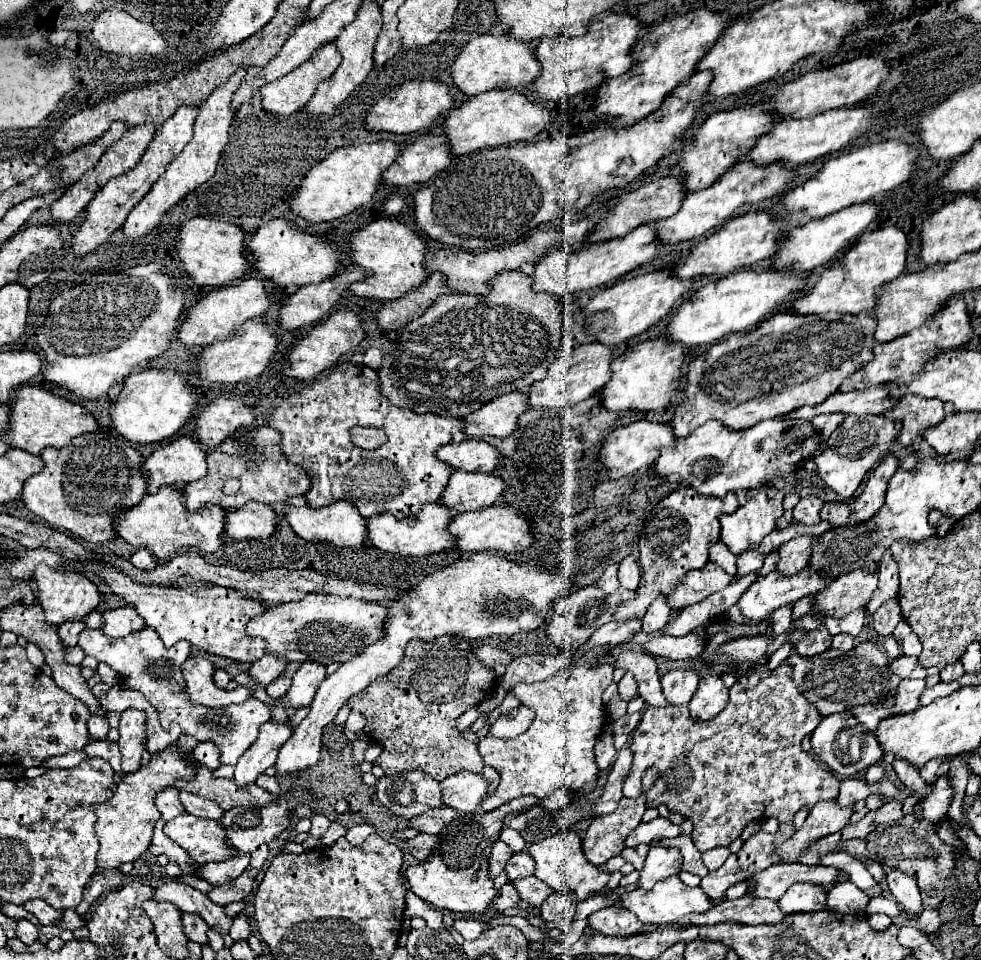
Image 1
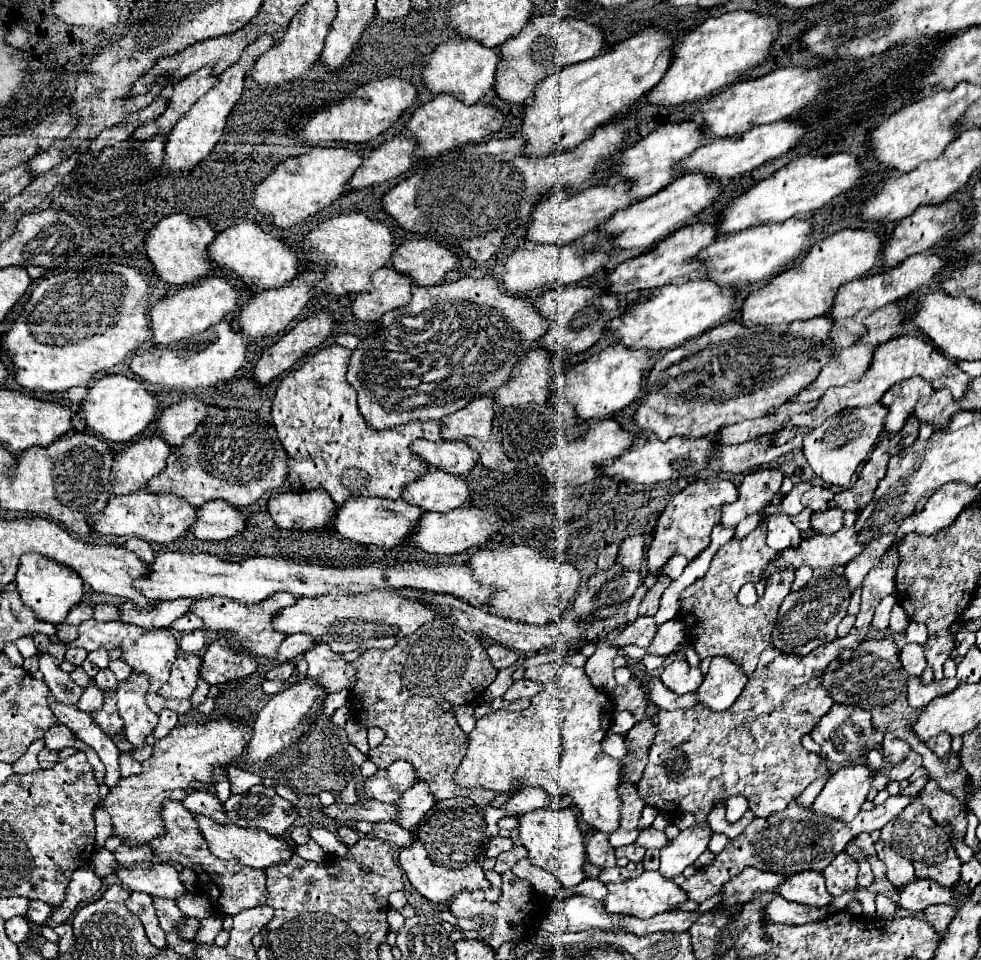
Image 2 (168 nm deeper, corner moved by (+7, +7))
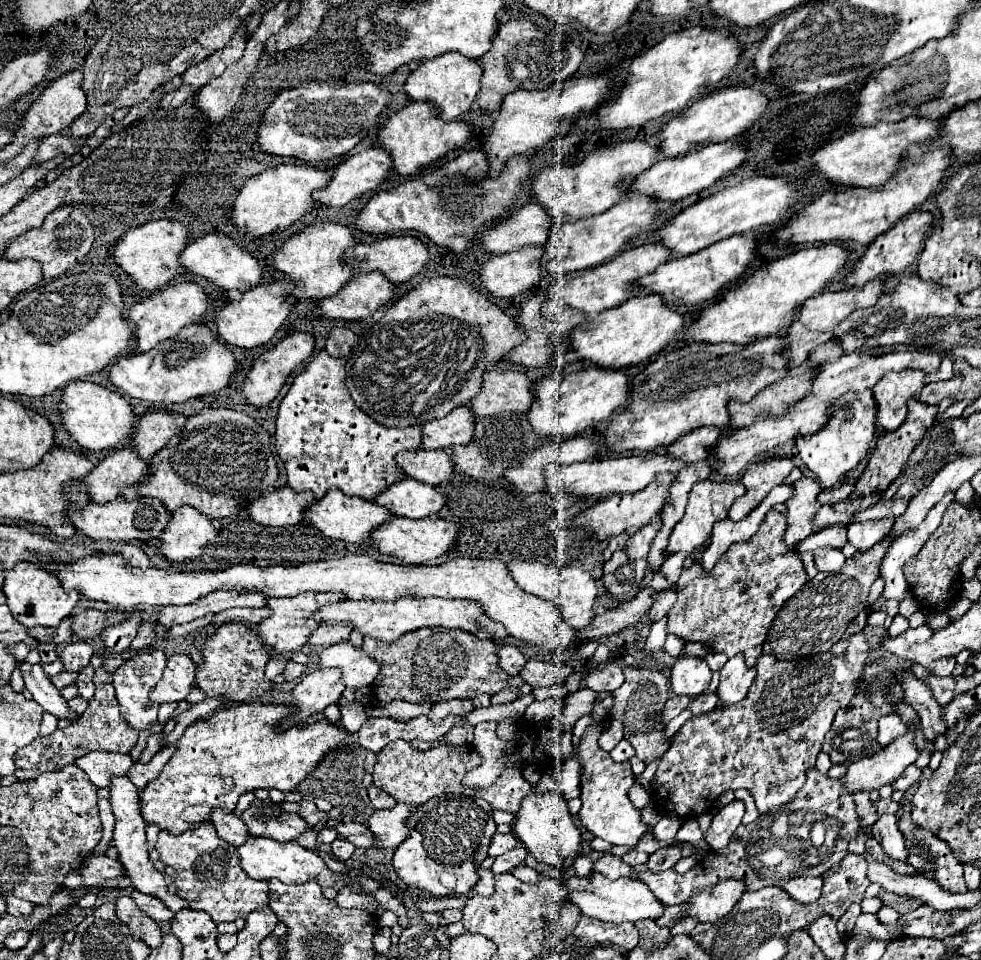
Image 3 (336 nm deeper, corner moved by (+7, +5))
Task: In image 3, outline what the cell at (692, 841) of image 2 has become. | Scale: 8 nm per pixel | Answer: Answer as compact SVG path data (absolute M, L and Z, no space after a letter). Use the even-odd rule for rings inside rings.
M731 801L729 805L725 805L713 819L713 825L709 827L709 831L705 831L705 839L709 843L711 849L725 849L731 835L735 833L735 829L741 825L741 819L745 815L745 803L743 801Z

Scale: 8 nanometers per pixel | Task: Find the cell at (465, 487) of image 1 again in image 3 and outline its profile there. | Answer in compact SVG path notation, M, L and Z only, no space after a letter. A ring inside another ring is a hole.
M403 479L401 483L393 483L387 491L379 493L373 499L377 505L383 505L395 517L407 519L423 519L439 513L443 507L443 497L433 485L419 483L415 479Z

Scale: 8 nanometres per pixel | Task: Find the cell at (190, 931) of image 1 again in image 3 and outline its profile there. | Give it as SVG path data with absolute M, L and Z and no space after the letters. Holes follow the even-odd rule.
M131 891L129 895L131 895L133 901L137 903L137 907L139 907L143 913L147 913L147 917L151 917L151 919L155 919L155 921L171 921L173 913L171 913L167 907L163 907L163 903L161 903L159 899L155 899L155 897L151 897L151 895L143 895L143 893L139 893L139 891Z

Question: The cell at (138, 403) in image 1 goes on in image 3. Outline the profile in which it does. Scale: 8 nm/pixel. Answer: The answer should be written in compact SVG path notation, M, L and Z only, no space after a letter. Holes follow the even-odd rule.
M89 381L69 383L61 393L61 403L61 419L65 431L79 443L79 447L89 451L103 451L123 443L135 425L133 407L125 401L125 397Z

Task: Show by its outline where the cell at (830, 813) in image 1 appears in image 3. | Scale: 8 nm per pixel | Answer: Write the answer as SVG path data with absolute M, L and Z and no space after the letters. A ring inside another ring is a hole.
M911 725L903 735L899 735L899 739L889 743L879 753L849 765L845 787L853 795L859 789L873 791L883 785L891 785L907 765L917 761L919 753L921 751L915 745L915 725Z

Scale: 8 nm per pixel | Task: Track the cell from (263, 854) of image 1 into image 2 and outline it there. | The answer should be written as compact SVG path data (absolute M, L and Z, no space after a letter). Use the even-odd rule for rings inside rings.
M163 801L163 823L165 823L165 833L150 843L153 855L159 859L179 861L183 867L189 867L195 871L198 888L211 897L211 901L217 909L223 909L229 915L237 915L243 909L251 909L251 907L265 903L268 895L265 873L255 871L255 869L245 869L245 865L239 865L238 862L231 863L231 861L213 857L207 849L207 841L203 839L203 835L197 829L195 819L179 801L177 803Z

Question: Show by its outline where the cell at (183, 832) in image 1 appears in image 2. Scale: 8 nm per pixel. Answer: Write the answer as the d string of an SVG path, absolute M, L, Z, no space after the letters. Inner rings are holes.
M195 815L195 821L197 821L201 835L205 837L205 841L209 845L209 851L217 859L225 859L225 861L237 859L239 863L249 865L253 869L265 869L265 867L275 865L275 863L285 863L293 855L293 849L287 847L285 839L267 835L263 829L243 829L243 827L233 825L233 823L219 825L217 821L211 821L209 817L203 817L203 815Z

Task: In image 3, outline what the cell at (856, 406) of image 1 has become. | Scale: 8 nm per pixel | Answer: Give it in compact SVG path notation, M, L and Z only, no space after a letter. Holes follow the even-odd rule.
M701 427L701 429L689 431L687 435L683 435L683 439L671 443L671 447L665 447L665 451L667 455L671 455L671 459L677 459L681 463L703 461L709 455L707 445L715 445L721 433L723 429L719 431L717 427Z

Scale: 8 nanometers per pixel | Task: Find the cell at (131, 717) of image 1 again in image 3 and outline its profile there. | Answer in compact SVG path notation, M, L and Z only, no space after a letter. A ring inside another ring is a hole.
M155 649L153 653L147 653L147 655L133 655L113 675L113 685L117 691L117 701L119 701L121 713L123 713L125 721L129 723L129 727L135 731L147 731L157 721L159 705L149 699L149 691L161 679L163 669L165 669L165 653Z

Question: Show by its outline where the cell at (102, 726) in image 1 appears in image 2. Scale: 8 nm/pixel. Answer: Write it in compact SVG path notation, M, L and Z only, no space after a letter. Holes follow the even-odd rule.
M89 685L77 707L85 713L93 713L95 709L101 709L103 707L103 691L97 685Z

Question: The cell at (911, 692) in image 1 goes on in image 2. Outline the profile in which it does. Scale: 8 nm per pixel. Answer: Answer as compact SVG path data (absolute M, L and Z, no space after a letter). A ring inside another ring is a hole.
M909 677L909 685L907 685L907 703L915 709L925 707L929 701L933 701L939 695L945 695L949 691L955 689L955 685L959 685L957 677L951 679L941 679L941 681L933 681L929 685L923 685L919 677Z

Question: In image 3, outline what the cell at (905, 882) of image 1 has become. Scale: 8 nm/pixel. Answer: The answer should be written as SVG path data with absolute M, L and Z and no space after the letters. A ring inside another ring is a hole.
M881 815L879 821L873 825L873 837L883 845L885 853L893 859L905 861L907 859L907 849L905 849L905 837L897 827L897 817L895 815Z

